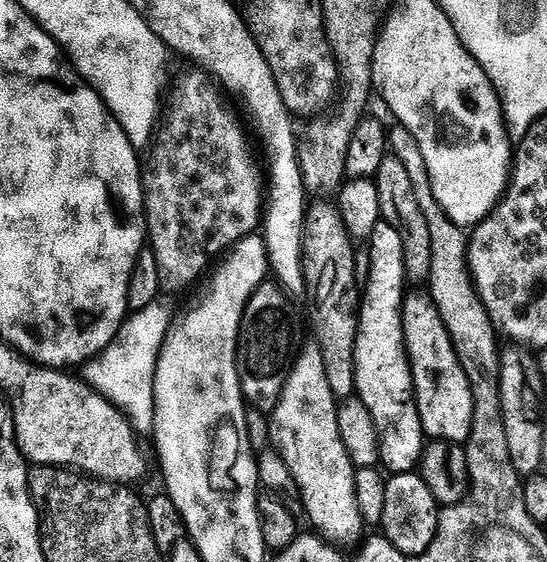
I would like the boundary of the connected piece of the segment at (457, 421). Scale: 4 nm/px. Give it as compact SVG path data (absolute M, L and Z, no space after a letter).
M408 291L404 295L402 328L424 435L431 440L466 443L472 432L472 388L430 293Z

